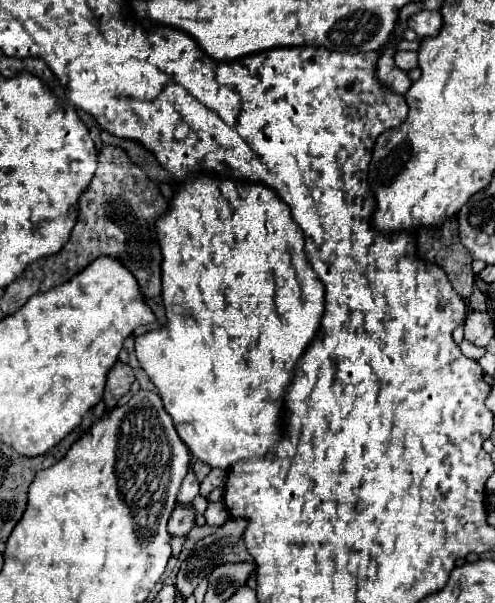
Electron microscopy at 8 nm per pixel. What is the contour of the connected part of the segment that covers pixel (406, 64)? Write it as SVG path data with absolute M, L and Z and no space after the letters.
M397 52L395 54L395 64L401 68L401 70L413 70L417 68L417 54L415 52Z

